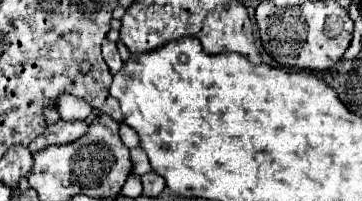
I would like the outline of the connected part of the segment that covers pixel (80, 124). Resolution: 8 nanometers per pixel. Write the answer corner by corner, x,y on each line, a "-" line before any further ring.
58,120
54,124
48,124
44,134
40,134
38,138
34,138
30,142
30,152
38,152
42,148
54,146
54,144
68,144
78,140
84,132
86,132
88,124
84,120
76,120
76,122
66,122
66,120

